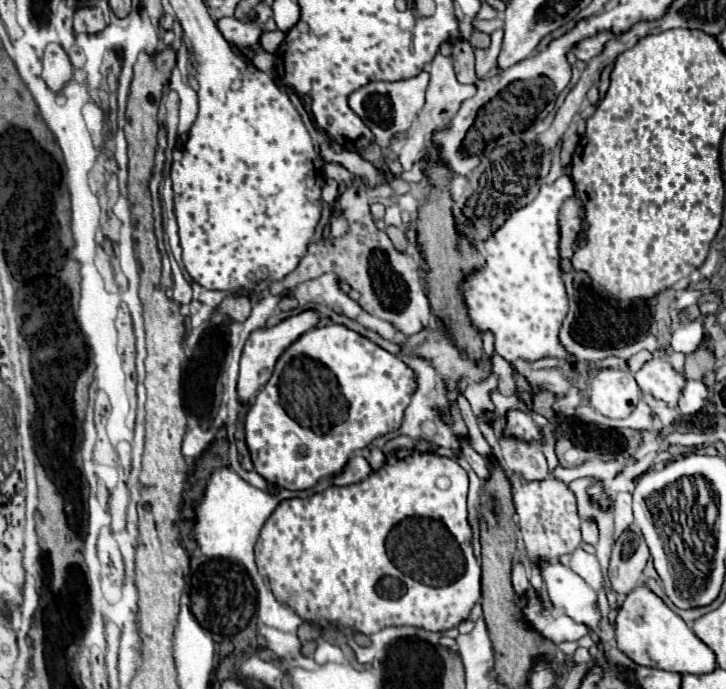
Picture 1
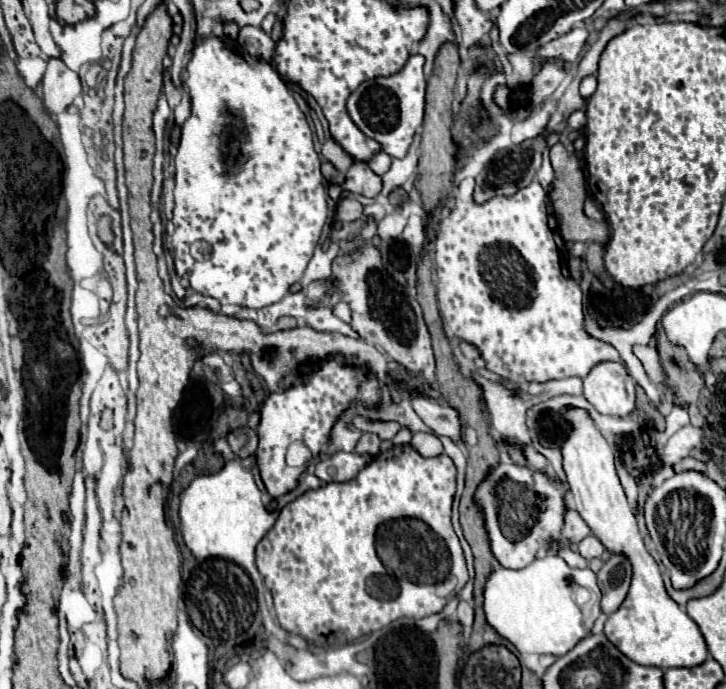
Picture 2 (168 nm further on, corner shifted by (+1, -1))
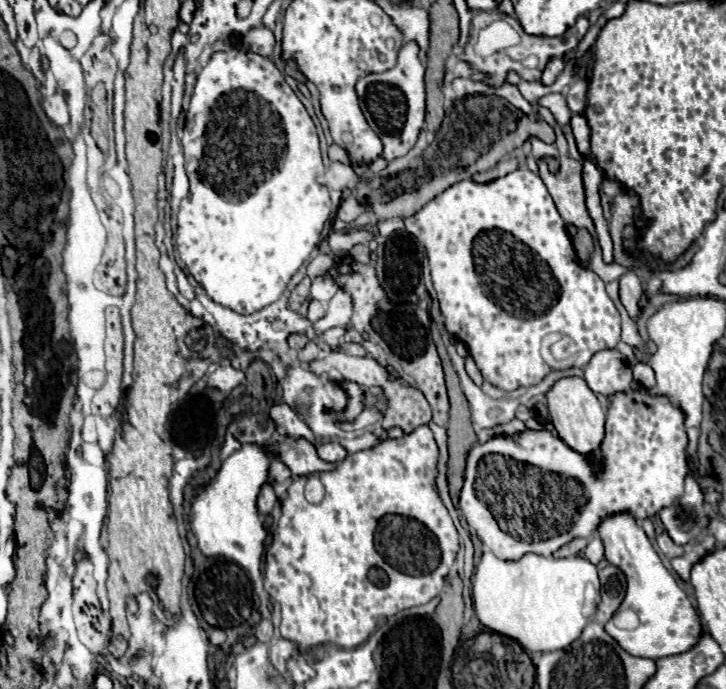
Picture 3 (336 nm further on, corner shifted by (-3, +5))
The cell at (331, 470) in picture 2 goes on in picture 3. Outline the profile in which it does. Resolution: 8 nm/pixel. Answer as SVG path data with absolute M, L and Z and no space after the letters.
M324 443L318 447L318 455L320 455L320 459L334 463L334 461L342 461L348 453L340 443Z

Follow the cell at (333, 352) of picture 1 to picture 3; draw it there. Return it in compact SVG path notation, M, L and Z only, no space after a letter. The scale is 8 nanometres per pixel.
M264 483L264 489L260 489L260 497L258 497L256 505L260 509L260 515L268 515L272 511L272 507L276 505L276 493L268 483Z

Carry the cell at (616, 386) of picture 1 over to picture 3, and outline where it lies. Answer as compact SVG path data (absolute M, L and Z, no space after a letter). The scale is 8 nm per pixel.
M604 349L594 353L590 363L584 367L584 379L594 393L612 397L618 391L630 389L632 369L618 349Z

